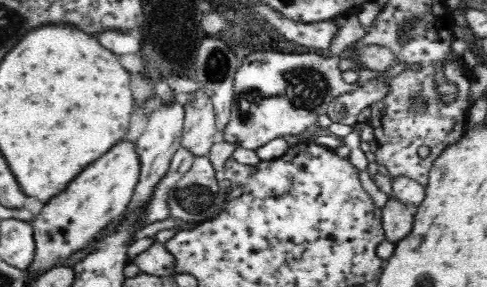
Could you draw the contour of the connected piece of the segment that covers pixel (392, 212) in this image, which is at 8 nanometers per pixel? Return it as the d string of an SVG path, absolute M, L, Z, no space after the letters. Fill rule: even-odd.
M389 198L381 208L381 222L385 238L395 243L409 234L412 226L412 215L407 205L399 199Z

